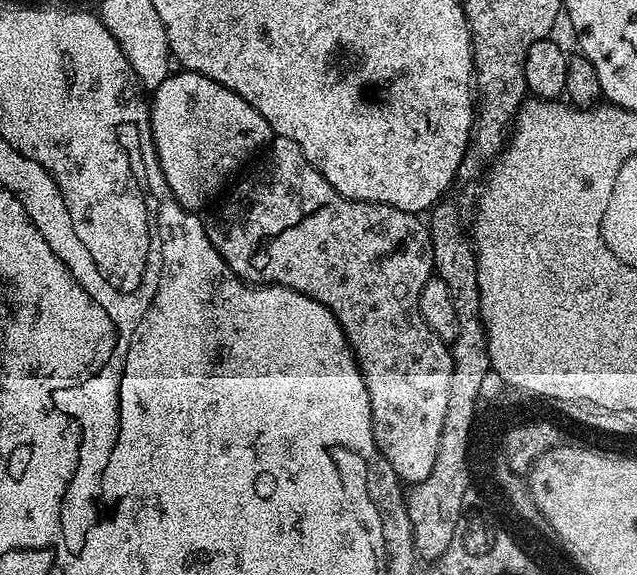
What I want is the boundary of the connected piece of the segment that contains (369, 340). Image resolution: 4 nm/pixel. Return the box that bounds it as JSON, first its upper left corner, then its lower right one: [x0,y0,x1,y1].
[207,136,452,486]

